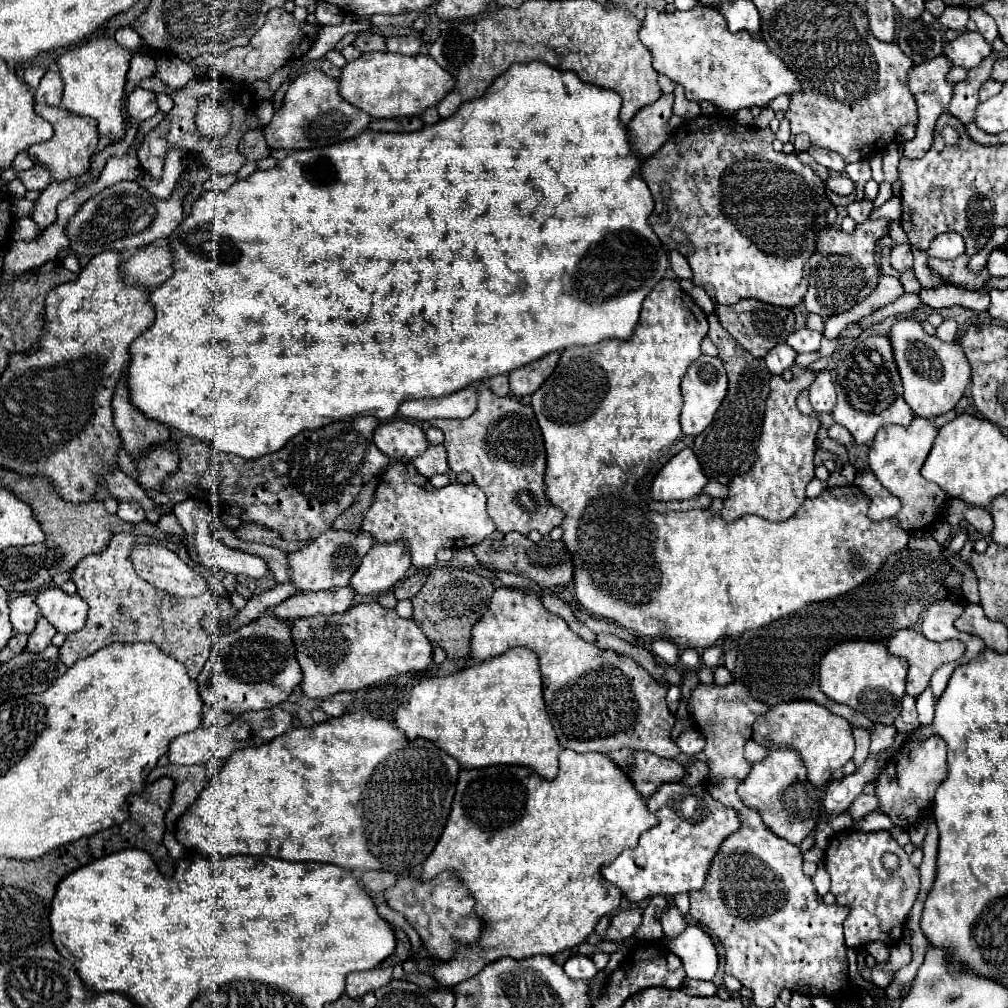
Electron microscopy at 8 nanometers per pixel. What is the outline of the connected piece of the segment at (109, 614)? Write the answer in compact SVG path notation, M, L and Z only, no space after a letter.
M118 533L112 537L102 553L84 557L74 569L72 581L78 587L78 595L88 603L88 617L86 625L80 631L66 637L64 645L60 647L60 659L66 667L72 667L76 661L90 657L110 643L150 641L172 657L178 657L178 661L182 661L182 665L188 669L188 675L196 679L212 647L212 633L206 633L206 629L202 629L202 619L208 613L220 613L222 625L214 631L214 635L222 635L228 633L226 621L236 617L238 609L230 603L230 595L224 585L214 577L208 577L206 593L192 599L182 599L174 595L168 597L164 591L158 591L142 581L130 561L130 551L136 541L136 535Z

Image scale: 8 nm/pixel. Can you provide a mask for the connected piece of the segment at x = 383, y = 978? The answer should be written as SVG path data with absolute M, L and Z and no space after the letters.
M376 967L372 971L362 971L362 973L350 973L346 977L346 995L358 999L382 985L388 985L390 981L392 981L392 969L384 967Z

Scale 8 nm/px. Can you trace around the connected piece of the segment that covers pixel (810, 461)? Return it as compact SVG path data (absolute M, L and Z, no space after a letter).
M796 365L796 375L792 381L784 381L782 377L772 377L770 379L770 395L766 399L766 411L764 411L764 421L762 421L762 433L760 433L760 445L758 445L758 461L750 467L748 473L738 475L730 481L728 485L728 495L724 499L724 509L722 509L722 519L732 523L738 517L746 513L760 515L770 521L786 521L790 515L796 513L796 509L804 503L806 499L806 485L814 479L814 453L816 453L816 433L820 427L820 421L816 417L802 415L800 409L796 407L796 397L800 395L802 389L810 385L810 369L798 367Z

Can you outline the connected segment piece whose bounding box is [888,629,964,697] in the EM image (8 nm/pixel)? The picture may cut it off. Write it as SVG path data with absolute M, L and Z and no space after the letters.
M902 629L894 633L894 637L888 641L888 651L908 661L910 669L906 693L912 697L918 697L928 687L934 669L948 661L956 661L964 653L962 641L934 643L922 637L922 633L916 629Z

